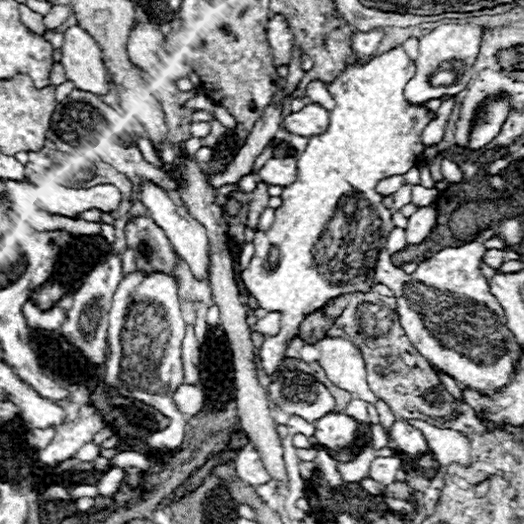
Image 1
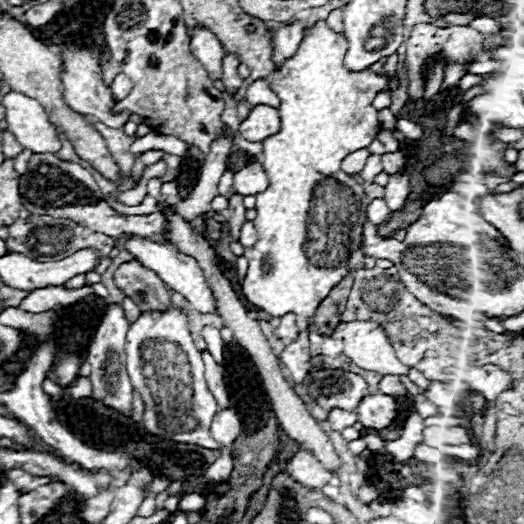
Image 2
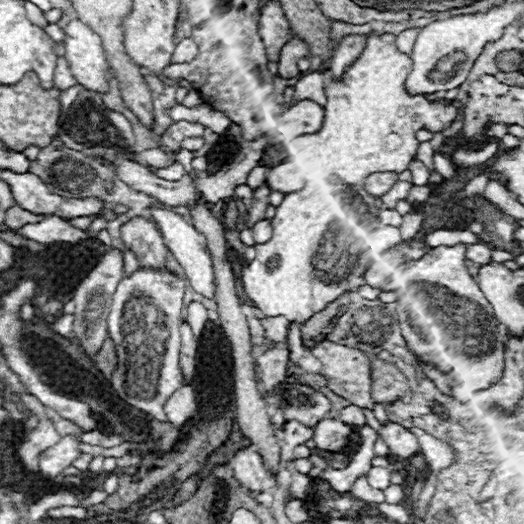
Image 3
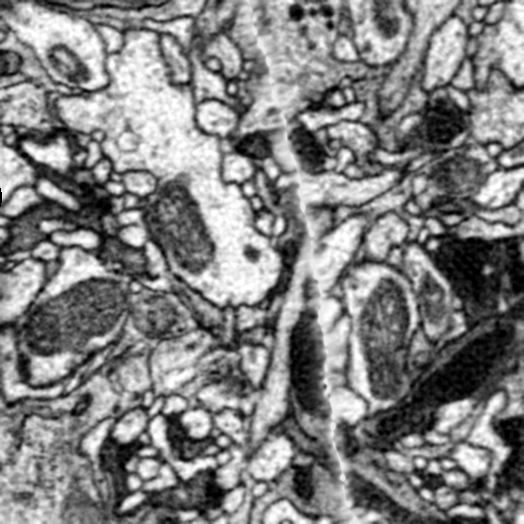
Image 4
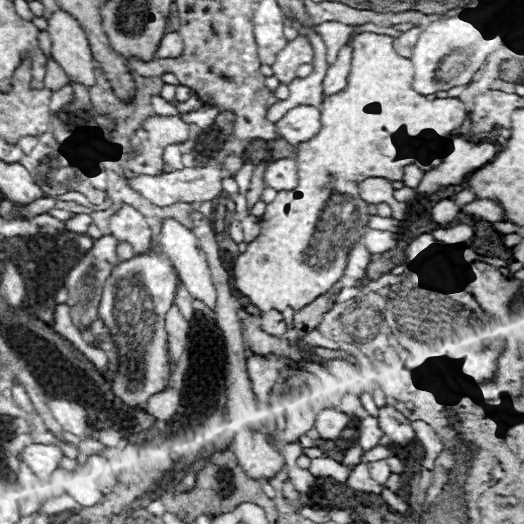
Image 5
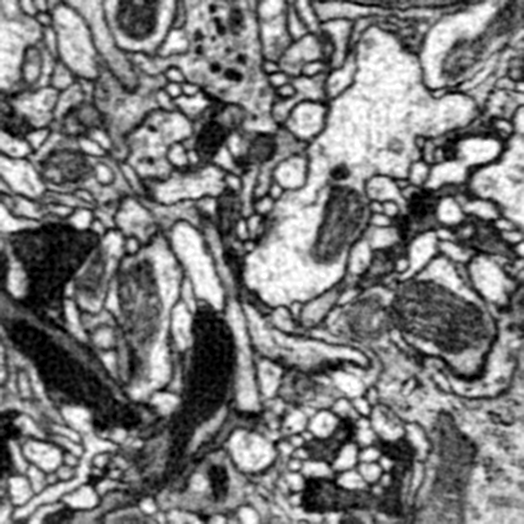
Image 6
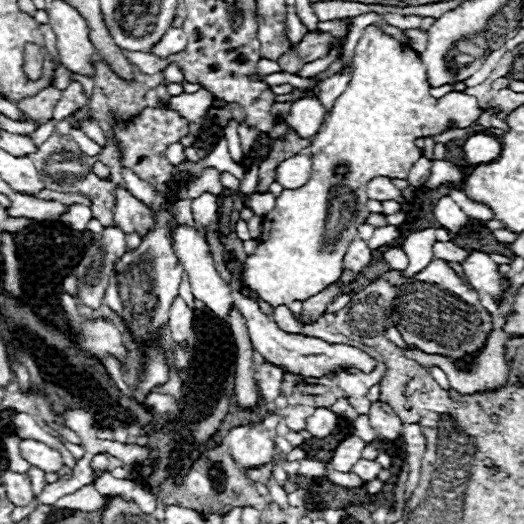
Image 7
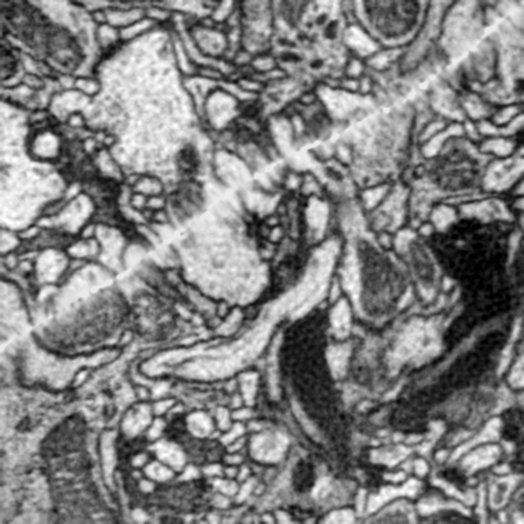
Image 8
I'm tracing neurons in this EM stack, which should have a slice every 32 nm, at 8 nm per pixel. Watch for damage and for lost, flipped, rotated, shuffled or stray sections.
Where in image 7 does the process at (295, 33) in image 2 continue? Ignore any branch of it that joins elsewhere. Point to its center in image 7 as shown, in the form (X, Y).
(331, 88)

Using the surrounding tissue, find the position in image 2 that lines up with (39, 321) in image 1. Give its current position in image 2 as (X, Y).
(63, 398)

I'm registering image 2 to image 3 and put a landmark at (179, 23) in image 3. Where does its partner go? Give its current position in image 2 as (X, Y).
(105, 61)

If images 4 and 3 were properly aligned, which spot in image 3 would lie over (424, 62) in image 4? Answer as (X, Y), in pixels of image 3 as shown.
(103, 62)

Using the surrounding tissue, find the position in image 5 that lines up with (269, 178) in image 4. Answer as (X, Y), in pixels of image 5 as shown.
(247, 185)

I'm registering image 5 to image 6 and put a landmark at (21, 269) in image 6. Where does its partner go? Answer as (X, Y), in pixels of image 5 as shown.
(15, 271)

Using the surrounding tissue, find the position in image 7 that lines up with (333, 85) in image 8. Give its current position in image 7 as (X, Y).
(194, 88)

